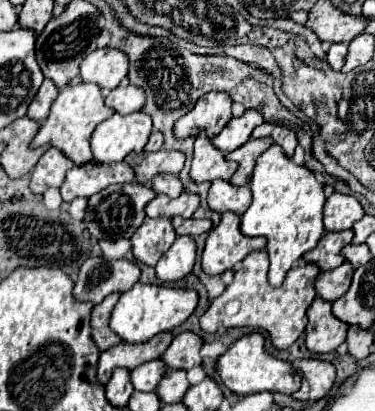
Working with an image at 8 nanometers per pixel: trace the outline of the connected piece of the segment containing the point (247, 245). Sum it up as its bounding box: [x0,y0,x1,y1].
[202,213,266,275]

